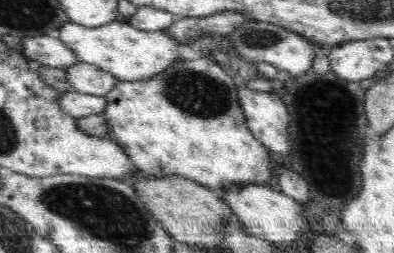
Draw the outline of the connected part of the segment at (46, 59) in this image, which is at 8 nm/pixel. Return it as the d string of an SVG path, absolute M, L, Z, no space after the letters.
M39 35L37 37L21 38L22 53L42 65L58 67L66 70L80 63L77 54L69 49L61 38Z

